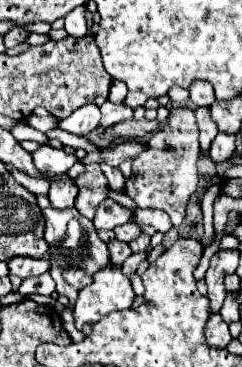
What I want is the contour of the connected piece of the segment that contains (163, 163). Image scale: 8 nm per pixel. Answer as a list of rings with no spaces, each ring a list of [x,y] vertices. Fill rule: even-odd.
[[[172,107],[170,117],[162,129],[152,133],[150,137],[150,151],[144,151],[132,163],[132,177],[126,181],[128,195],[136,201],[138,207],[146,209],[162,209],[170,215],[174,227],[178,227],[184,219],[184,211],[188,199],[198,189],[198,123],[196,111],[190,107]],[[162,147],[172,147],[172,153],[162,153]]]

